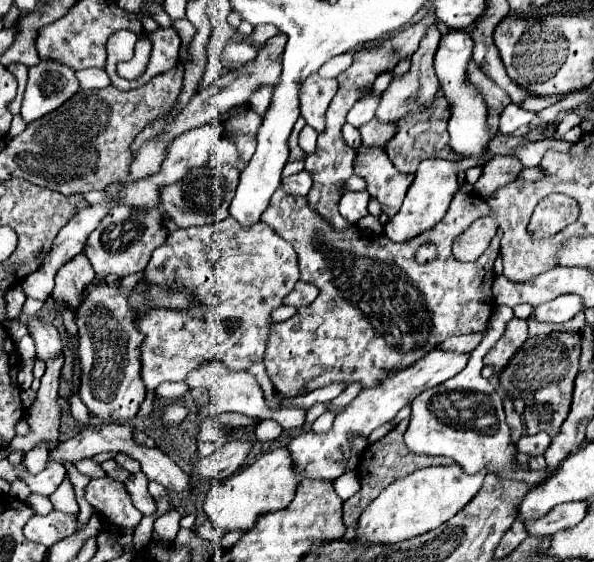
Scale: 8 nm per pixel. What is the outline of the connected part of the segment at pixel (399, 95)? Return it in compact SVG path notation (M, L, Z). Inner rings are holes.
M435 21L433 27L429 27L421 39L421 45L419 49L415 51L413 59L411 59L411 69L407 75L403 75L401 79L395 79L381 95L381 103L379 103L379 109L375 113L377 121L381 123L397 123L405 113L409 111L415 111L419 103L431 103L435 99L435 93L439 89L439 81L437 81L437 75L435 75L435 67L433 67L433 55L439 47L439 39L441 39L441 25Z

